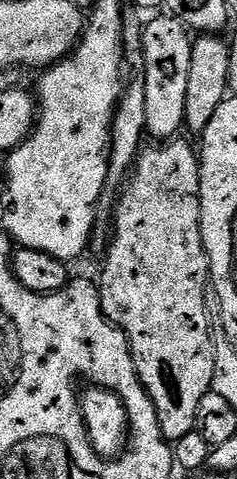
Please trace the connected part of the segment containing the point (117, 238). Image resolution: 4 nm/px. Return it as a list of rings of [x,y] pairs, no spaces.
[[[177,137],[171,141],[161,142],[159,145],[145,146],[136,159],[136,166],[132,168],[122,190],[119,192],[120,204],[116,207],[116,232],[113,230],[110,235],[110,242],[106,248],[104,259],[104,272],[98,278],[100,288],[100,304],[104,310],[104,316],[118,329],[124,331],[128,344],[134,357],[134,365],[138,369],[138,377],[150,397],[154,401],[154,409],[158,413],[158,425],[162,425],[162,433],[170,441],[186,437],[186,433],[197,430],[196,418],[198,409],[202,405],[202,397],[212,390],[214,381],[214,341],[210,321],[206,313],[205,291],[210,287],[210,272],[208,270],[208,254],[202,241],[202,225],[200,224],[200,160],[195,146],[184,140],[184,137]]]

